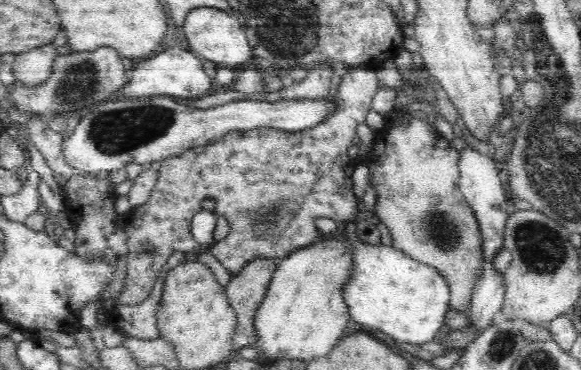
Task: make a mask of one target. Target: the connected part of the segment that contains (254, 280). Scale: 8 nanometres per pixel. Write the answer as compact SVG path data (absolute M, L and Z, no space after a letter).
M263 255L251 259L243 270L231 277L228 298L237 317L236 332L232 338L236 354L244 346L256 344L259 340L254 320L276 268L275 259Z

